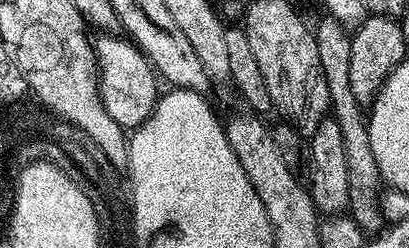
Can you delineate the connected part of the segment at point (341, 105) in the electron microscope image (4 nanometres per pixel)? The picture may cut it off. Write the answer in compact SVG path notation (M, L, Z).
M328 16L322 19L322 22L315 26L315 37L319 48L319 64L323 68L323 80L327 80L329 108L332 117L337 119L339 132L343 132L343 140L347 148L348 213L357 221L357 226L362 232L369 232L369 230L377 232L382 229L383 206L379 201L379 194L377 198L377 182L382 181L382 176L375 164L375 152L371 152L366 115L355 100L355 94L351 92L351 34L343 24L339 24L339 20Z

